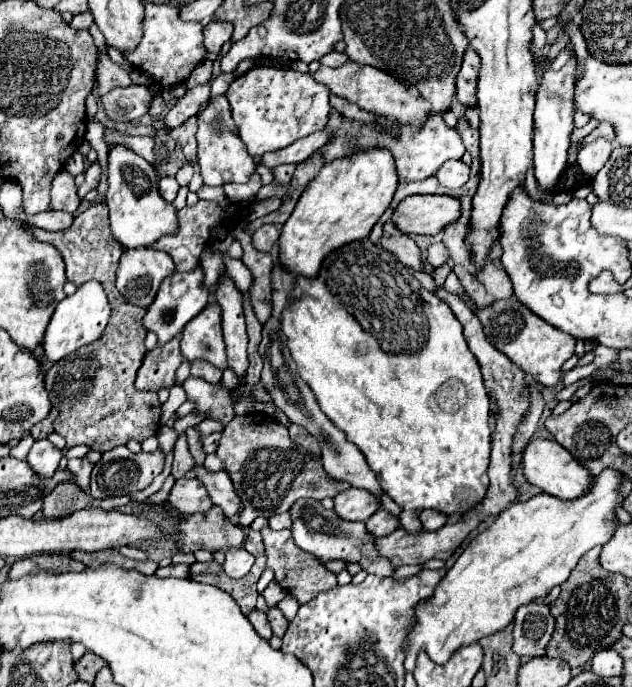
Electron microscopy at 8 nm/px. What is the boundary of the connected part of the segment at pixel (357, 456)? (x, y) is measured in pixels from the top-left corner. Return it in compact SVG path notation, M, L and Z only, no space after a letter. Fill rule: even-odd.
M270 317L268 323L264 325L264 329L262 329L262 343L258 347L258 353L260 353L262 361L264 361L264 369L262 369L262 379L260 381L262 381L264 389L270 393L272 403L280 411L284 411L292 423L302 425L310 435L314 435L318 439L318 443L322 447L322 463L324 463L324 469L328 471L328 475L338 479L338 481L346 481L352 487L362 487L362 489L370 491L372 495L376 495L378 501L382 501L382 487L380 487L374 471L368 467L362 451L354 443L348 443L346 435L342 435L342 431L320 411L318 403L316 403L316 399L312 395L312 389L300 379L300 373L296 371L296 363L290 357L284 333L280 331L280 321L278 319ZM272 345L280 345L280 353L284 357L282 367L274 367L272 365L272 359L270 359L270 347Z

